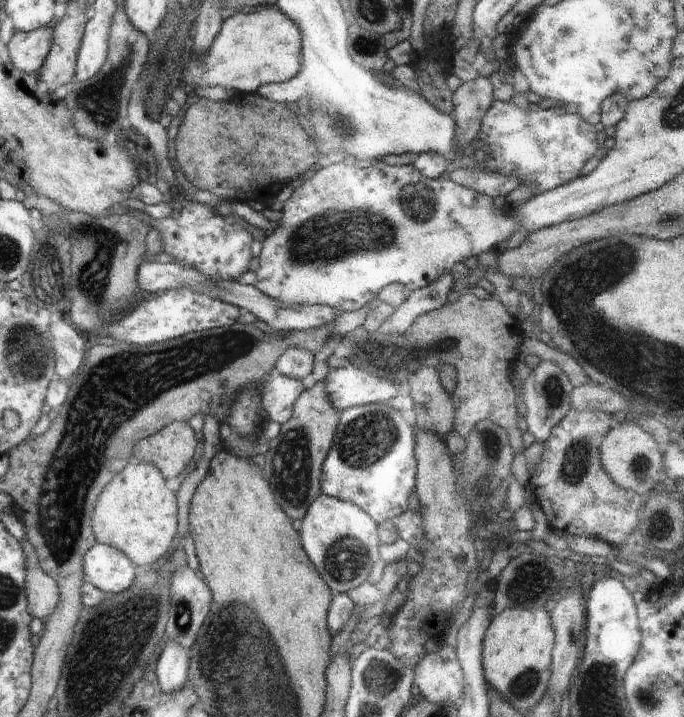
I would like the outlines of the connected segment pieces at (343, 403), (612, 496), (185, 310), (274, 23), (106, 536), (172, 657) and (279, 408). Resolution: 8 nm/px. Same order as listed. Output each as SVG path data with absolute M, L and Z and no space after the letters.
M352 364L331 369L323 384L329 402L339 414L357 405L388 404L400 392L397 383L367 374Z
M572 407L542 444L544 452L536 473L530 473L529 485L554 531L560 530L564 535L592 536L618 546L625 545L639 525L645 497L617 486L601 466L601 442L614 423L610 413Z
M186 288L168 290L161 296L156 295L138 304L138 308L134 308L134 312L128 312L120 322L112 324L110 334L118 340L126 340L132 344L152 345L154 342L162 343L164 340L173 340L189 333L235 324L240 314L244 313L233 305Z
M262 6L262 10L252 12L252 14L242 14L238 11L228 12L206 59L196 61L192 51L190 61L184 64L187 69L179 70L176 84L186 81L195 82L198 86L200 84L201 86L234 89L236 93L257 93L261 85L282 83L298 74L301 68L301 41L302 34L298 26L275 6Z
M129 461L127 466L106 484L106 492L98 496L98 508L94 508L93 536L98 542L108 544L130 556L129 560L140 568L154 564L162 558L172 538L176 538L177 499L166 486L163 475L151 463Z
M168 642L158 664L156 664L157 684L163 694L174 694L186 686L188 676L188 650Z
M270 373L261 392L261 406L268 413L270 421L285 424L292 417L293 405L309 385L309 381Z

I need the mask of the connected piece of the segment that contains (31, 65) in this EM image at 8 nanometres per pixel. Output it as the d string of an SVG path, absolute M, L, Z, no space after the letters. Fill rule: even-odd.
M53 28L26 33L17 31L7 44L13 66L21 72L38 74L52 50Z

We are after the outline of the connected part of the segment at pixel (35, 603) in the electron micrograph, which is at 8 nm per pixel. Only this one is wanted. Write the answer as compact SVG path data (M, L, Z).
M27 540L23 545L27 554L27 567L29 568L26 578L29 609L33 612L34 617L43 618L51 615L59 604L60 588L48 573L44 573L39 568L39 561L35 556L34 548L31 548Z

